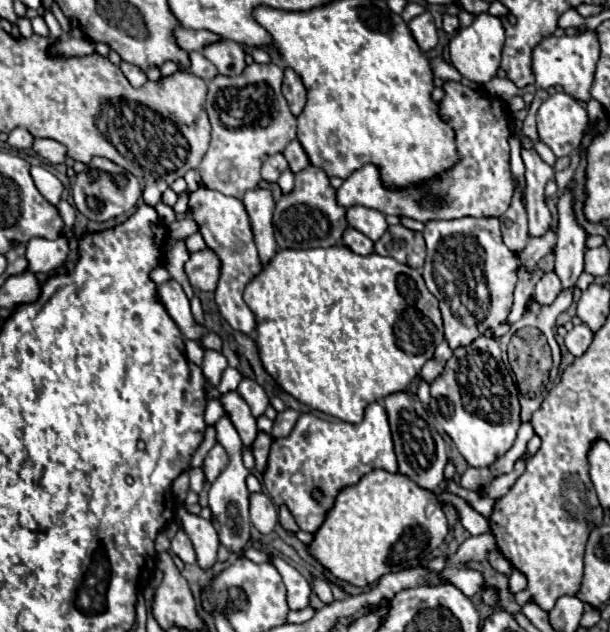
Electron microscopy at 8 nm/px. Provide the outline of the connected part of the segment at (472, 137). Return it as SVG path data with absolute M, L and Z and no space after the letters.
M445 82L445 98L439 102L441 116L455 126L457 148L461 162L451 170L443 172L439 178L419 184L415 188L389 190L383 186L379 170L369 164L355 170L343 184L337 188L337 204L343 208L349 206L367 206L383 214L409 216L421 222L429 220L451 220L461 216L501 216L513 198L513 176L509 168L509 144L507 138L511 132L509 108L497 100L479 94L477 90L463 86L459 82Z

